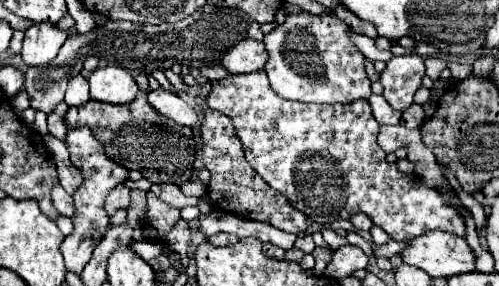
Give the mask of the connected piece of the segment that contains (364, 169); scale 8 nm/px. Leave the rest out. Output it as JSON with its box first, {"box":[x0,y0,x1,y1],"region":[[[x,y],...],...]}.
{"box":[208,69,466,241],"region":[[[262,69],[246,75],[228,75],[210,83],[212,91],[208,95],[208,105],[212,111],[220,111],[232,119],[232,127],[242,143],[246,161],[264,181],[268,181],[270,187],[284,193],[290,205],[308,219],[324,225],[338,219],[350,219],[356,213],[366,213],[372,223],[382,227],[394,241],[414,239],[432,229],[450,231],[458,237],[466,235],[464,217],[448,205],[436,189],[426,187],[414,173],[402,173],[396,163],[386,161],[386,153],[376,141],[380,125],[372,117],[372,109],[364,99],[350,105],[308,105],[280,99],[272,91],[268,75],[264,75]]]}

